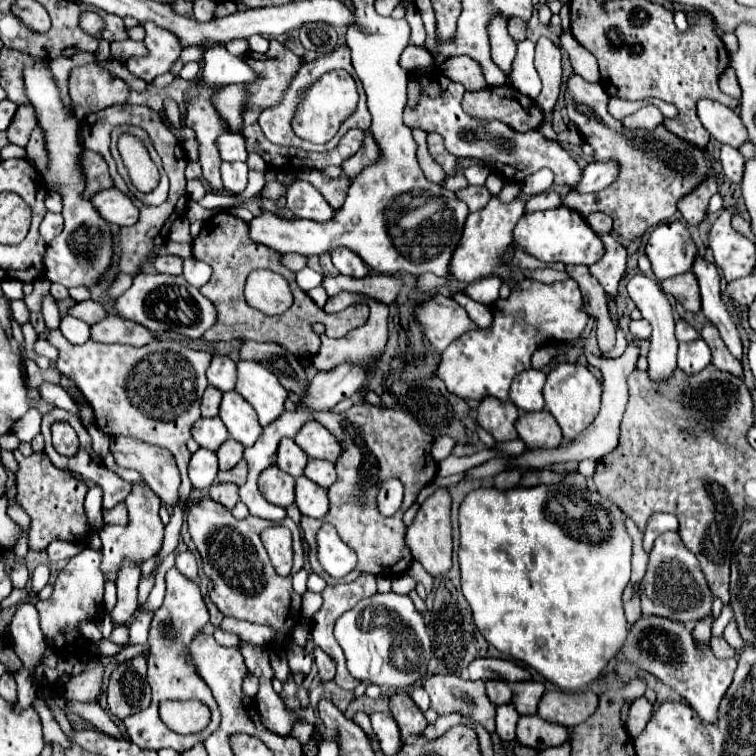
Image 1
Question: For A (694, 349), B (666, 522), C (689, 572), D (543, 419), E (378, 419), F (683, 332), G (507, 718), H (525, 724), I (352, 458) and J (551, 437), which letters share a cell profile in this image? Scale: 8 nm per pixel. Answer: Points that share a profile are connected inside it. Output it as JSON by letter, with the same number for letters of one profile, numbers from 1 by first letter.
{"A":1,"B":2,"C":3,"D":4,"E":5,"F":6,"G":7,"H":8,"I":5,"J":4}

